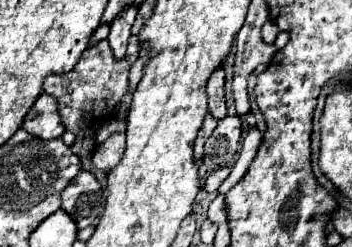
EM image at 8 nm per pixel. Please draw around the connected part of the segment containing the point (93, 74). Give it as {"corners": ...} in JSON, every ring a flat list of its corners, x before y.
{"corners":[[100,40,84,50,82,58,70,72,52,74,44,80,42,90,56,98,58,112,62,116,66,132,72,132,76,136,70,148,78,158,88,158,96,148,96,134,100,126,116,110,124,94,128,94,128,74,130,74,128,58,118,60,112,54,108,40]]}

